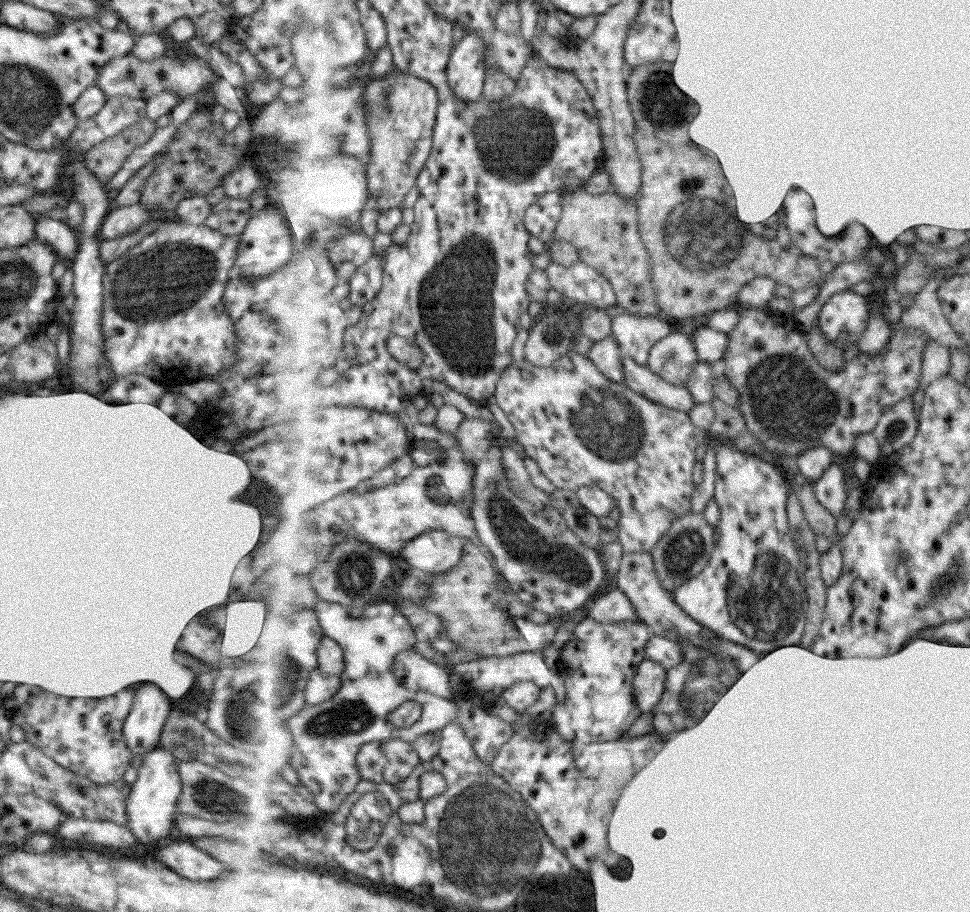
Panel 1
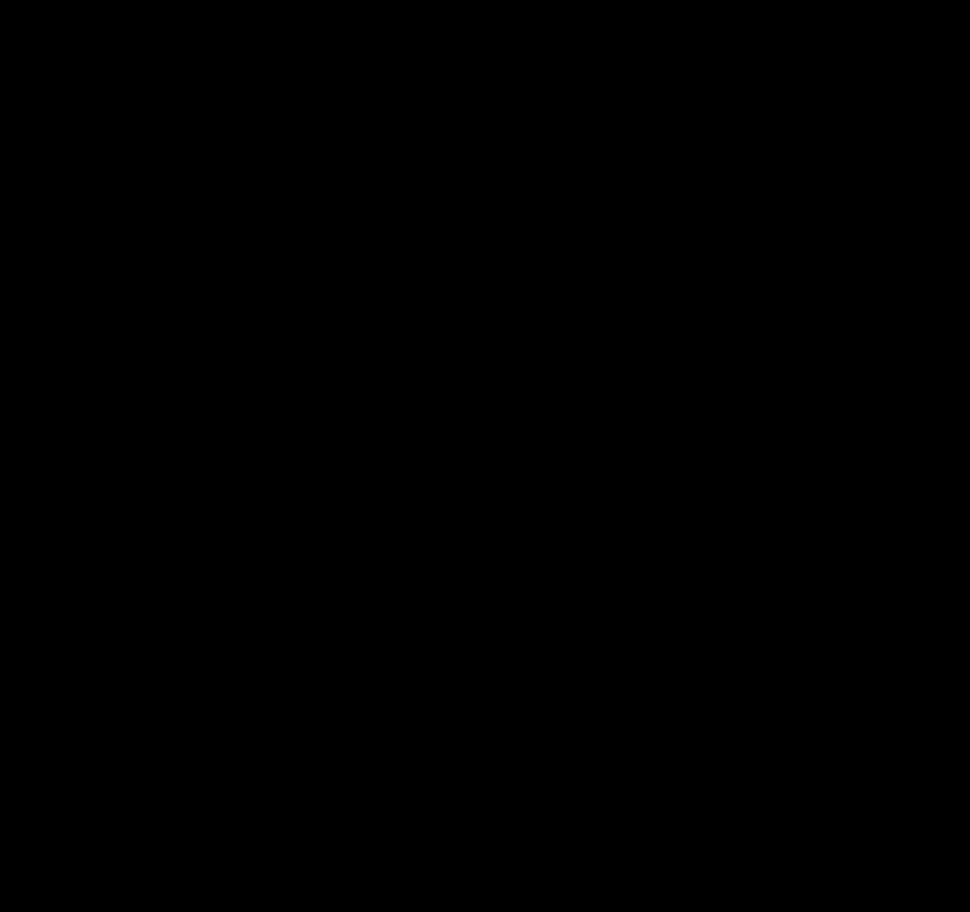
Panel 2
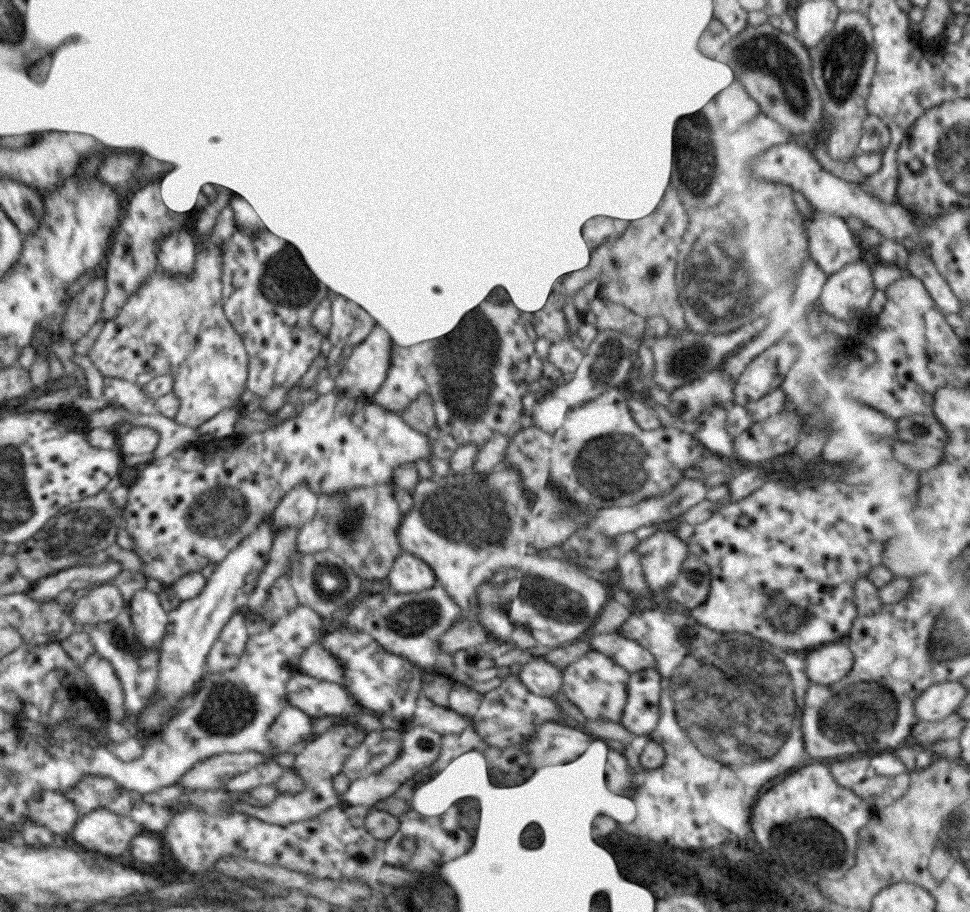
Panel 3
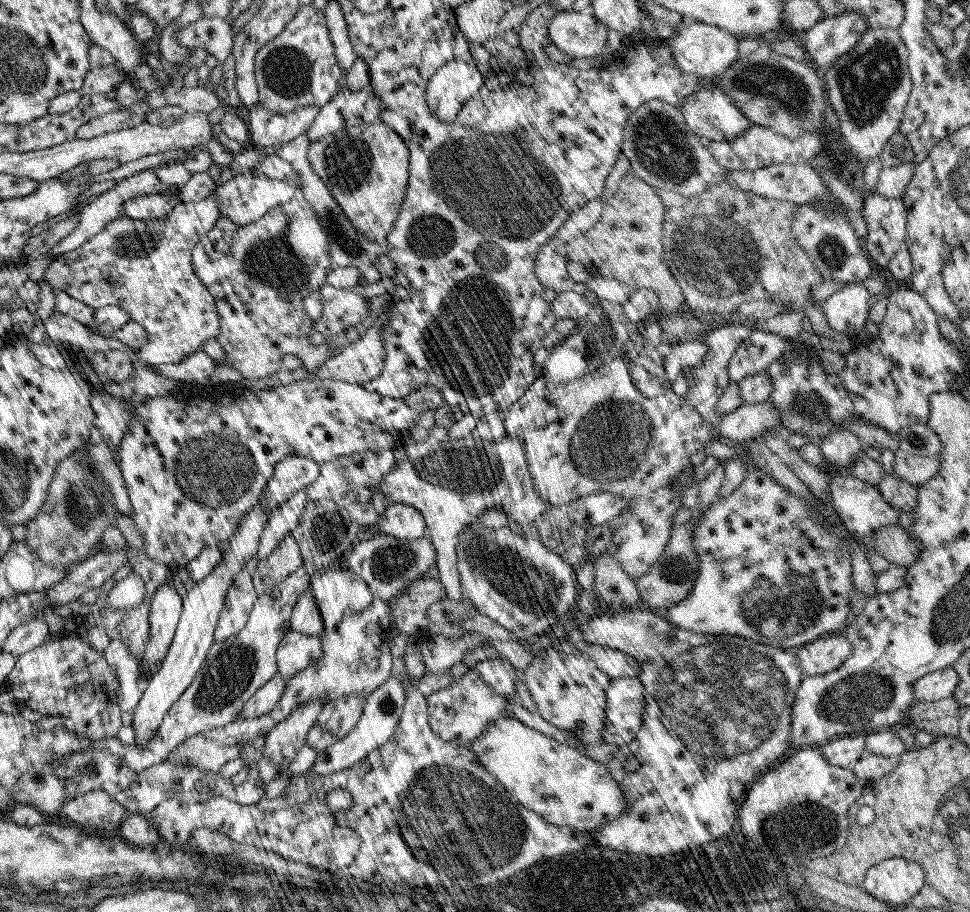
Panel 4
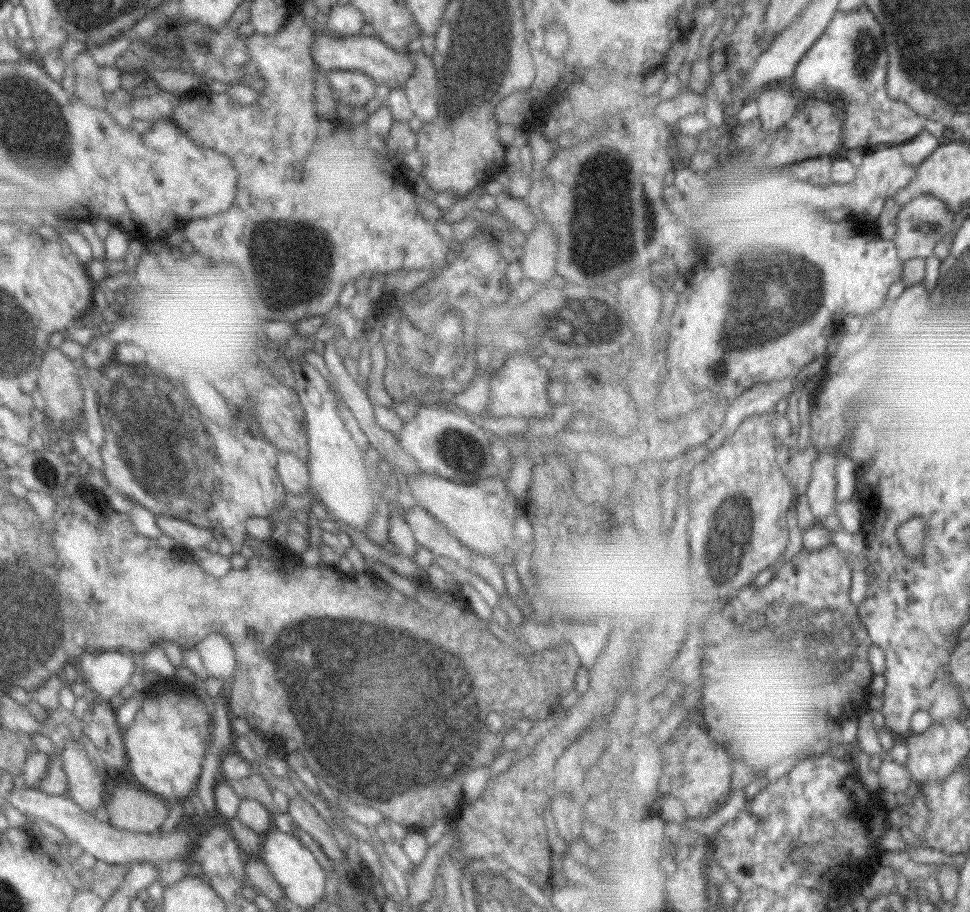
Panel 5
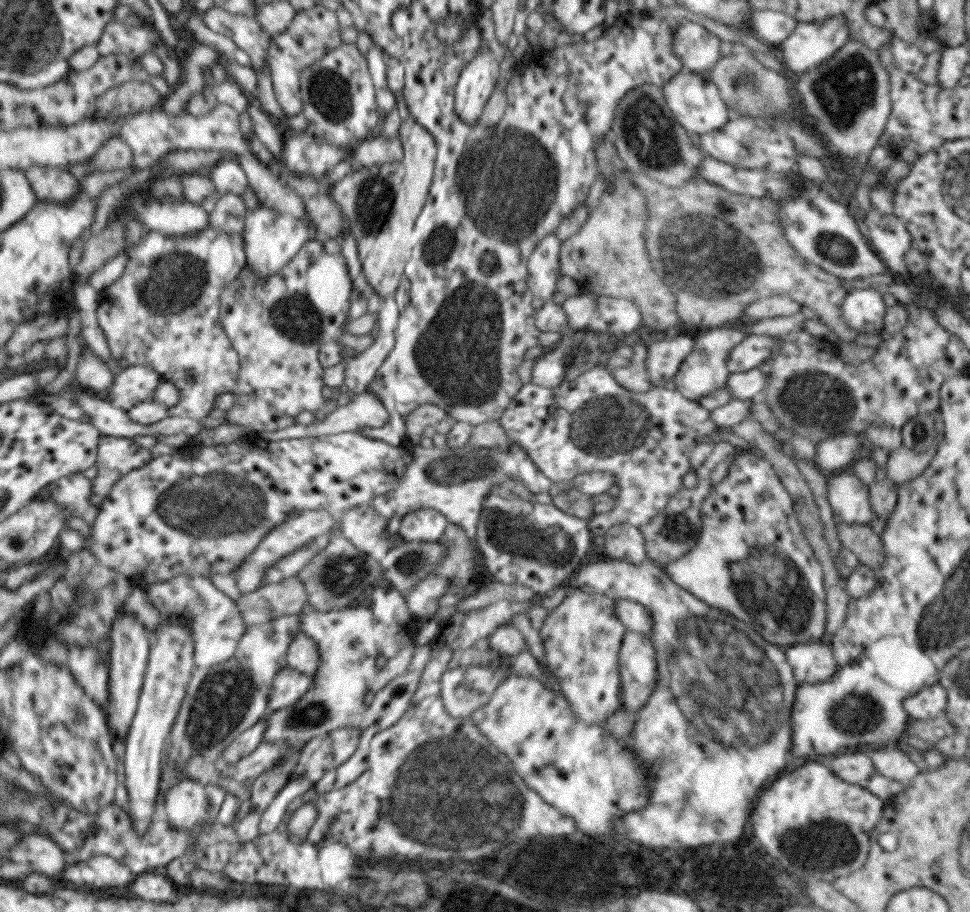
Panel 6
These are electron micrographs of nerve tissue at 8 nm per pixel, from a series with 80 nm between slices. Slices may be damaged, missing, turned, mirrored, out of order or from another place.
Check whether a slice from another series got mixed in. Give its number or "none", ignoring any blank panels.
5

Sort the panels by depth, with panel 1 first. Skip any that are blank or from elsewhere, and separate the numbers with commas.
1, 6, 4, 3

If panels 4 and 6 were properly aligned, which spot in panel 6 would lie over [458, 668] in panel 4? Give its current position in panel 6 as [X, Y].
[480, 642]

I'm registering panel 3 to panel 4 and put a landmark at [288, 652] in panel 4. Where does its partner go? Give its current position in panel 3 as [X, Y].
[300, 693]

